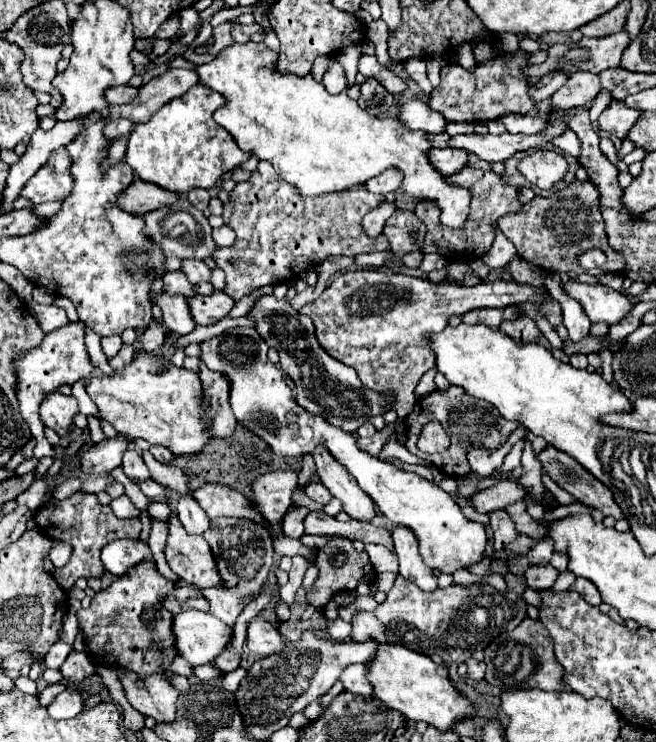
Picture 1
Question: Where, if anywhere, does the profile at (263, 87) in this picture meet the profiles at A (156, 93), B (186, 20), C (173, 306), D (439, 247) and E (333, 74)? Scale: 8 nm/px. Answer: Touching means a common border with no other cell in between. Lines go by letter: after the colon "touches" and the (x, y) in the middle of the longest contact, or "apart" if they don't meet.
A: touches (197, 75)
B: apart
C: apart
D: touches (440, 211)
E: touches (328, 91)

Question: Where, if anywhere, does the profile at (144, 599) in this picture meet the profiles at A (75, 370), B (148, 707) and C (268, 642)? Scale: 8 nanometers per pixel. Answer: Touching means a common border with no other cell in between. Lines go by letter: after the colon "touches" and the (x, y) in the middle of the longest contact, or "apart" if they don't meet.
A: apart
B: touches (138, 675)
C: apart

